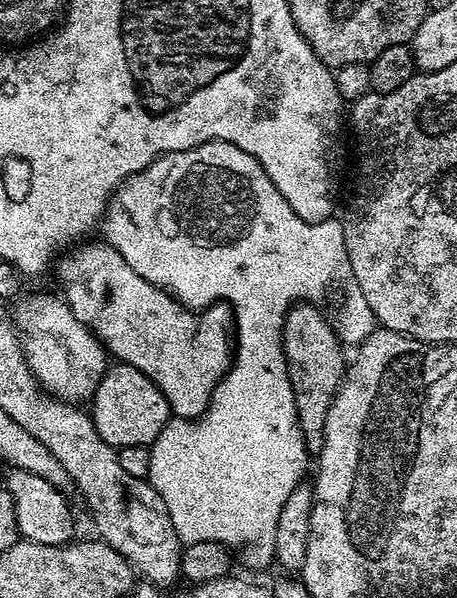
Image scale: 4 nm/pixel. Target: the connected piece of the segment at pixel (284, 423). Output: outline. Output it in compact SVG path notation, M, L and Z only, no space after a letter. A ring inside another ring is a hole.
M206 142L200 146L194 146L181 152L169 152L162 154L155 162L151 162L141 172L137 172L131 178L123 181L122 186L111 195L107 203L107 212L103 215L101 223L102 237L110 246L115 246L121 256L125 256L125 264L137 272L137 276L145 276L149 284L160 286L167 291L180 306L193 311L206 310L216 302L226 302L233 311L233 330L237 335L237 345L233 350L231 369L223 375L222 380L215 386L211 393L211 403L207 411L199 418L188 420L186 418L170 417L167 419L165 428L161 428L157 440L151 443L150 449L150 472L148 482L165 500L165 504L171 513L171 519L175 530L179 534L180 543L200 542L201 540L213 540L222 542L228 547L247 546L243 558L251 570L263 570L267 565L272 565L275 556L275 529L277 528L277 516L281 516L281 508L285 508L285 500L289 500L289 492L297 488L304 481L303 473L307 470L309 455L307 446L303 443L303 433L299 427L299 413L295 410L295 390L289 380L287 371L287 357L283 354L283 320L291 311L296 302L318 303L319 297L327 290L327 285L338 276L339 273L348 269L347 249L345 248L345 236L343 235L343 223L334 217L325 219L324 222L306 222L289 208L285 196L277 192L273 180L261 168L261 164L249 152L237 148L231 142Z

